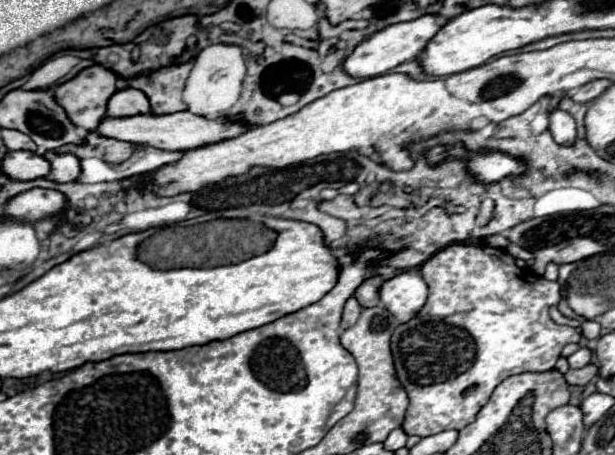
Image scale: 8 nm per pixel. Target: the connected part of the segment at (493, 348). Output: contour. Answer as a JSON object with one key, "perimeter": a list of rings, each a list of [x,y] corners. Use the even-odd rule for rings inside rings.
{"perimeter":[[[452,243],[428,259],[420,273],[430,287],[422,311],[394,329],[392,355],[398,379],[410,397],[402,429],[406,435],[428,437],[446,429],[464,429],[488,403],[496,385],[518,373],[544,373],[554,369],[566,343],[578,343],[580,331],[556,325],[548,313],[560,301],[560,285],[530,269],[520,269],[504,249],[490,245]]]}

